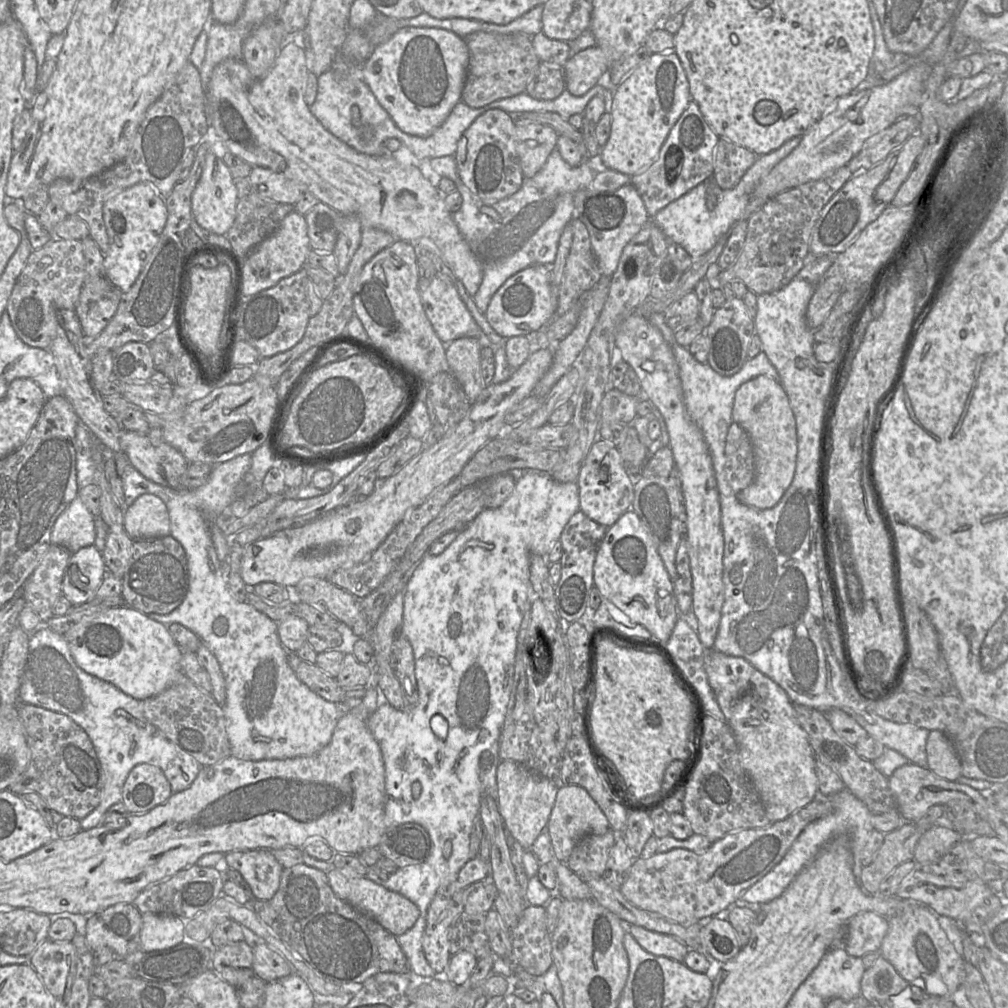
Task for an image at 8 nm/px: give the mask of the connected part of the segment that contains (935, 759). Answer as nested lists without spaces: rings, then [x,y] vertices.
[[[929,731],[926,741],[928,769],[947,781],[956,781],[962,772],[959,756],[953,743],[941,731]]]

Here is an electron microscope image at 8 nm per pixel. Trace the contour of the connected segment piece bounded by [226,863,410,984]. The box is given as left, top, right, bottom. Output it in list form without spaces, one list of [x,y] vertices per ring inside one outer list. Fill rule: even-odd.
[[[303,863],[283,868],[279,888],[270,900],[258,900],[237,870],[227,869],[226,877],[245,890],[248,905],[286,944],[294,957],[307,962],[325,980],[338,984],[363,983],[380,972],[410,972],[397,937],[373,918],[340,899],[331,889],[325,872]]]

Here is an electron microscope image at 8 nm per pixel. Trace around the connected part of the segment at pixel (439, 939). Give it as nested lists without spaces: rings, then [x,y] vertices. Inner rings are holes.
[[[458,880],[442,887],[429,904],[426,914],[426,927],[422,937],[424,955],[435,973],[444,972],[451,958],[449,951],[448,932],[452,923],[465,910],[465,887]]]

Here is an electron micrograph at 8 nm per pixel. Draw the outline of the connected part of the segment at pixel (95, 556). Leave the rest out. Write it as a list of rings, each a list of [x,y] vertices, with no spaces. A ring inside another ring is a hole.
[[[95,545],[81,548],[70,555],[62,594],[73,606],[84,604],[96,596],[107,573],[102,553]]]

